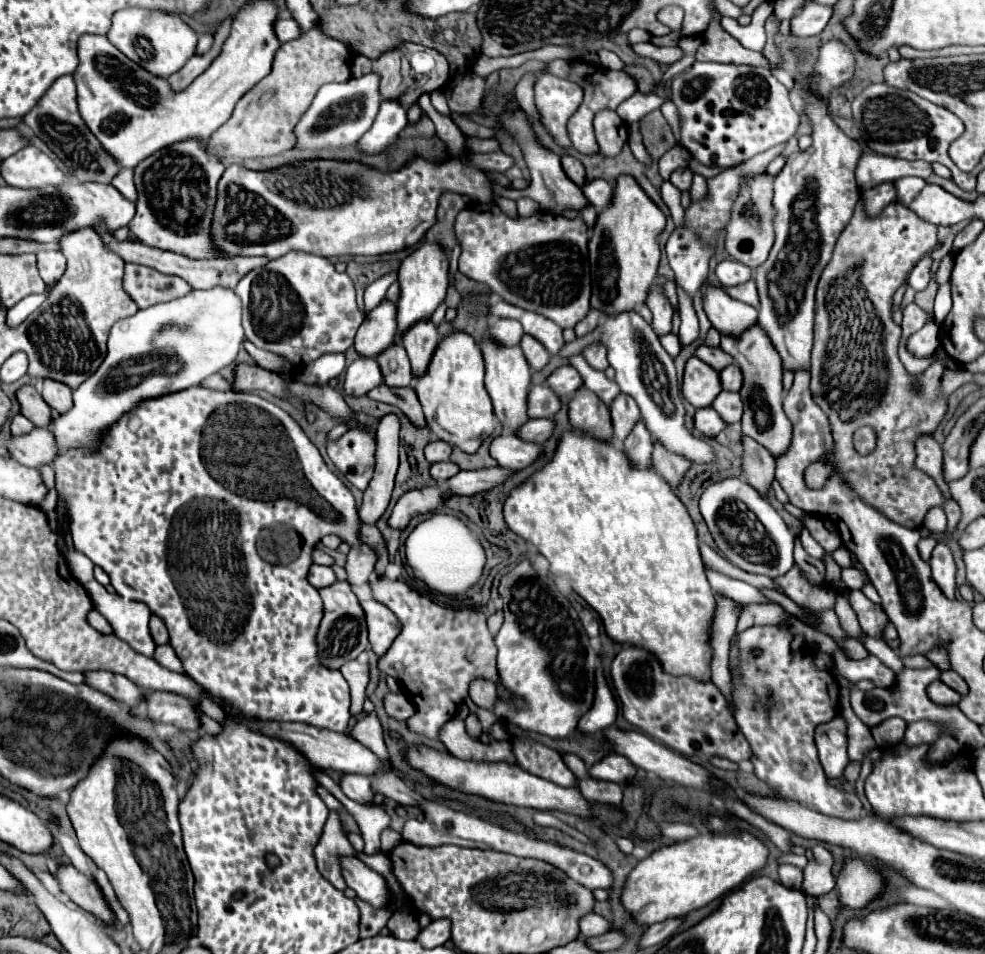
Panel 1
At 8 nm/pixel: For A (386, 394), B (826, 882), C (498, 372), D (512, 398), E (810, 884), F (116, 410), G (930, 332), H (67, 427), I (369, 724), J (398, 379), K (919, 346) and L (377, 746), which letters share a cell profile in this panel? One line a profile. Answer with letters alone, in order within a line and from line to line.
A
B E
C D
F H
G K
I L
J

